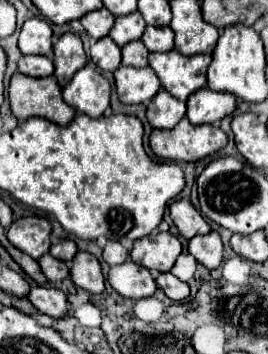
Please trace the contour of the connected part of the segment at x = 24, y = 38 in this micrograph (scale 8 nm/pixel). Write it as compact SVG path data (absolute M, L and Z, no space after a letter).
M32 17L22 25L18 47L24 55L52 55L52 27L48 21Z

